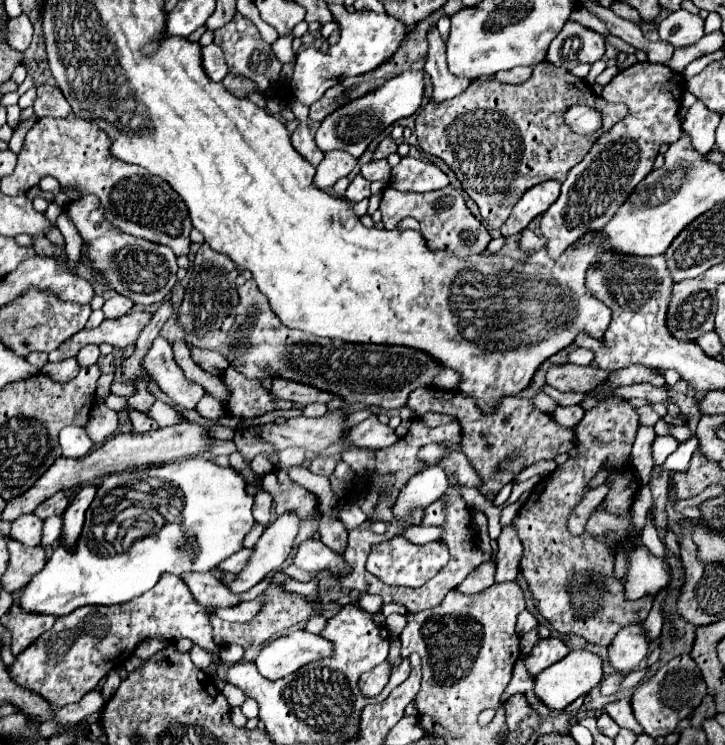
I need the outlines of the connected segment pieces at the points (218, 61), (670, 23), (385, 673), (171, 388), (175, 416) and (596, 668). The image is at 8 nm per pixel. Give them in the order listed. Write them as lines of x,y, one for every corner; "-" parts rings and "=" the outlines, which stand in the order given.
216,44
202,46
202,68
212,82
220,82
228,74
224,54
=
678,10
666,16
658,26
660,40
670,42
674,48
690,46
704,36
704,20
698,14
=
382,662
374,668
374,672
366,672
360,676
360,690
364,696
378,696
390,678
390,662
=
158,336
142,358
142,368
150,374
152,380
166,392
182,410
194,410
198,400
206,390
194,382
188,382
172,356
172,344
=
156,400
154,406
150,408
150,418
154,418
160,426
168,426
168,424
178,424
178,420
182,420
182,416
168,404
=
572,650
566,658
556,662
554,666
540,672
534,680
534,694
536,698
548,706
550,710
564,710
568,704
572,704
578,696
588,694
594,686
602,682
602,662
596,654
588,650

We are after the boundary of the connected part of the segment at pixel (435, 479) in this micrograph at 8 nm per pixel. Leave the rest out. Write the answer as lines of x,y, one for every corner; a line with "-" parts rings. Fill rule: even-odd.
428,466
424,472
416,474
402,490
394,514
396,518
406,518
414,508
428,508
448,490
446,472
442,466

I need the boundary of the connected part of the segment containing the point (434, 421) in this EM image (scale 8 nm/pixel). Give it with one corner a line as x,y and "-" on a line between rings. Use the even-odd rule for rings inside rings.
428,414
428,416
424,416
424,424
430,426
430,428
448,424
448,422
452,422
452,420
454,420
454,416
444,416
444,414

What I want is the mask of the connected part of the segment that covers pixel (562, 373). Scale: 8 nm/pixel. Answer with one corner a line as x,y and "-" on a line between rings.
564,364
564,366
554,366
548,370
548,384
560,392
590,394
600,384
604,384
608,376
610,376
608,372
592,368
592,366

